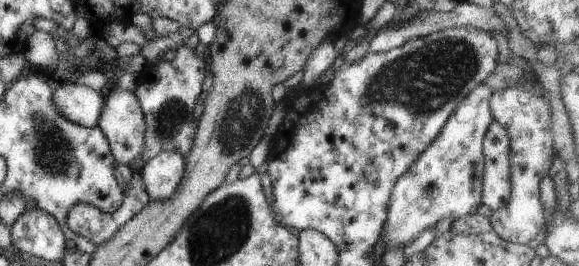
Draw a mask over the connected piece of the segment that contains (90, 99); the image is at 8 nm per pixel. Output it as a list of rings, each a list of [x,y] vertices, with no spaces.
[[[77,84],[55,85],[53,101],[59,113],[77,125],[93,127],[98,125],[106,91],[95,90]]]

